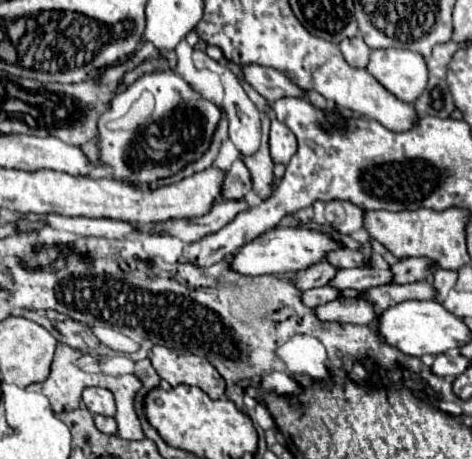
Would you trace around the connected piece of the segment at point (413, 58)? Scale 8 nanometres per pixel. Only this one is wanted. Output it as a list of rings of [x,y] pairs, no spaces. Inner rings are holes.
[[[372,50],[366,70],[386,90],[408,104],[414,104],[422,90],[426,90],[426,60],[422,58],[422,54],[414,54],[412,50]]]

